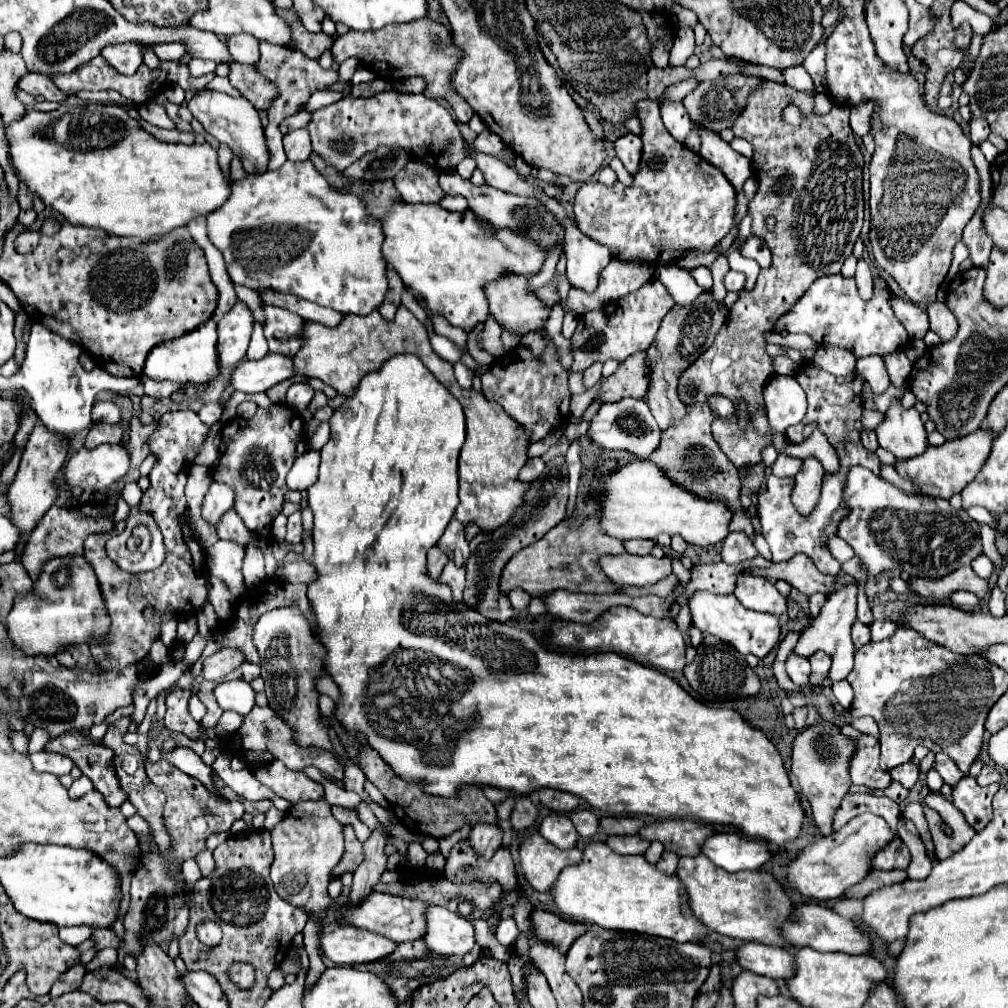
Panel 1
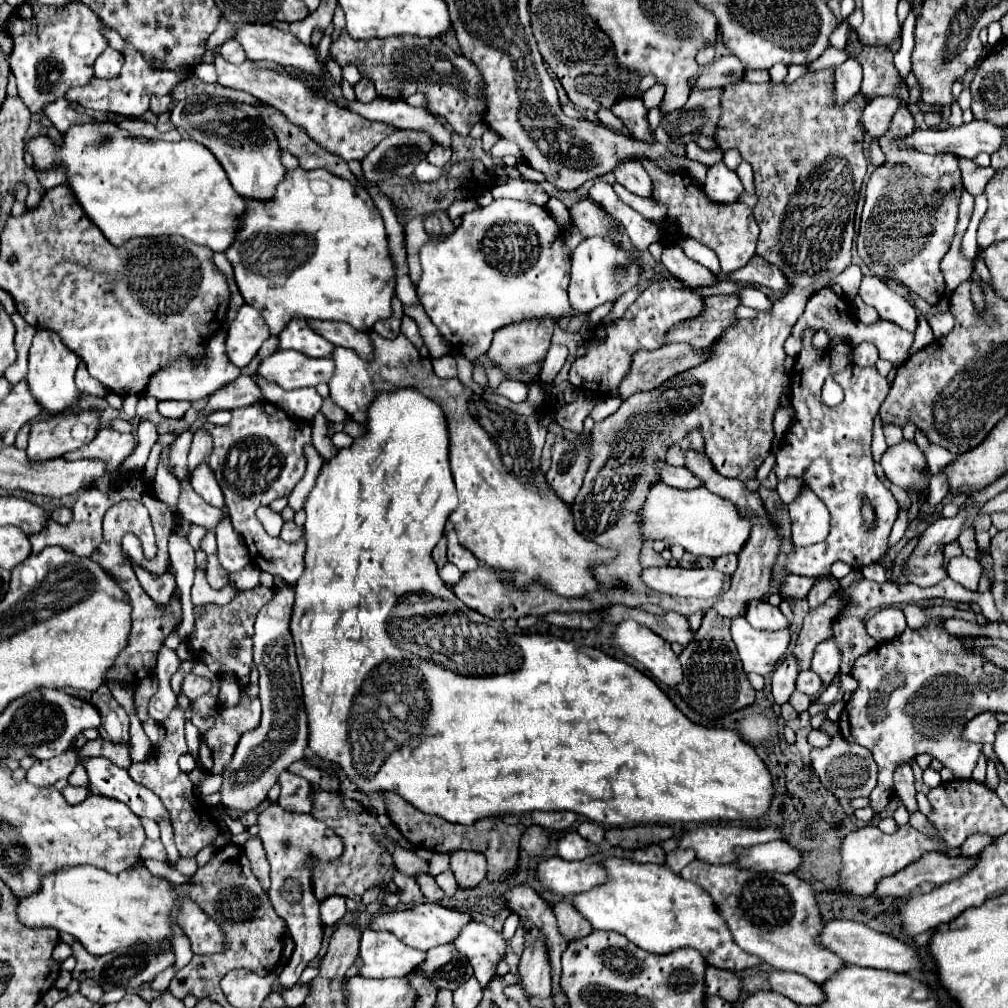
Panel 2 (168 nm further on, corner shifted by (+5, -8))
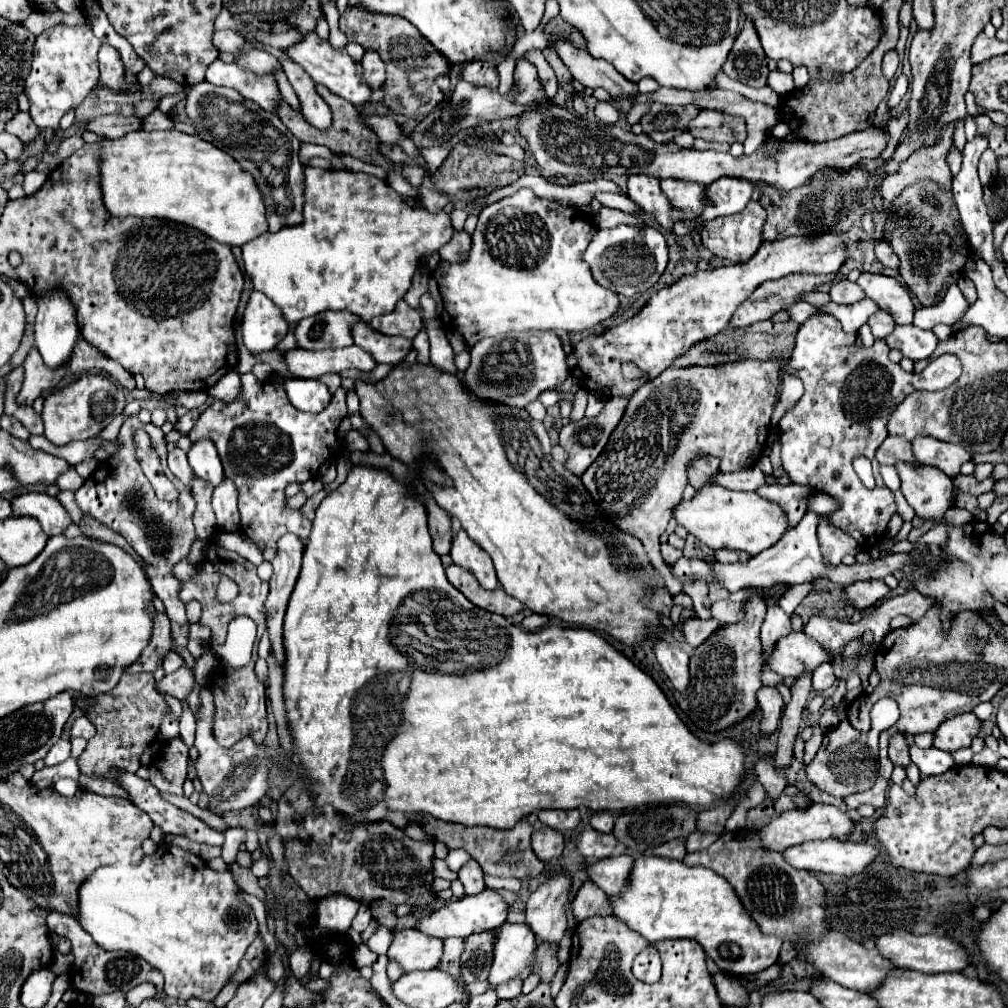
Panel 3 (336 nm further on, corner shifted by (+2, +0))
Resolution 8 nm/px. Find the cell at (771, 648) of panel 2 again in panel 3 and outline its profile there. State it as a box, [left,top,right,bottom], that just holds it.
[761,631,831,679]

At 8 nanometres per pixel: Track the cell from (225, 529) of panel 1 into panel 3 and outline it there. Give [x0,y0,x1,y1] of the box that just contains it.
[169,449,193,489]

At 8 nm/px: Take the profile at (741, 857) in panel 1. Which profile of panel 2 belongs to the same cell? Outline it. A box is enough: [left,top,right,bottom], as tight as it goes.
[738,841,800,873]

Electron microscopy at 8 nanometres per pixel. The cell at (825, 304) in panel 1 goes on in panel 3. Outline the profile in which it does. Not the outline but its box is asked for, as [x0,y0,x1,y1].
[885,325,939,361]

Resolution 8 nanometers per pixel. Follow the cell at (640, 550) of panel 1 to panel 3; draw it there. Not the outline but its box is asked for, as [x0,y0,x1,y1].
[661,543,681,565]

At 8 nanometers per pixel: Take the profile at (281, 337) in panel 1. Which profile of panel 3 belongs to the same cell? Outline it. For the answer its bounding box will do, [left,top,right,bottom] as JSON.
[295,311,357,349]

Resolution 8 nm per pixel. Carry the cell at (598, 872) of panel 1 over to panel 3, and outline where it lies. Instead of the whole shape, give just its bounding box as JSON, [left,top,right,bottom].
[609,857,783,977]

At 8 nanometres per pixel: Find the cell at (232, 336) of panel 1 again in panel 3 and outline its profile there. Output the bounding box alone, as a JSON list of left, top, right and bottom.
[241,291,289,355]

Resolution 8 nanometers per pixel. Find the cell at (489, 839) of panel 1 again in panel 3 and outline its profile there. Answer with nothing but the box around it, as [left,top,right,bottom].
[459,859,485,895]

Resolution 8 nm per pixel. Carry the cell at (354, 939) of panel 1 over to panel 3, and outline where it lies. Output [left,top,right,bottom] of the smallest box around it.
[387,929,443,971]

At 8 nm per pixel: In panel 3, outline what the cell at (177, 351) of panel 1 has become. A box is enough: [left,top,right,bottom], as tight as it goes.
[281,379,331,413]

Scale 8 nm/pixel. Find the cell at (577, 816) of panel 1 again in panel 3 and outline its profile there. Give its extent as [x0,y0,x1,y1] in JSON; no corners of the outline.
[591,811,615,833]

